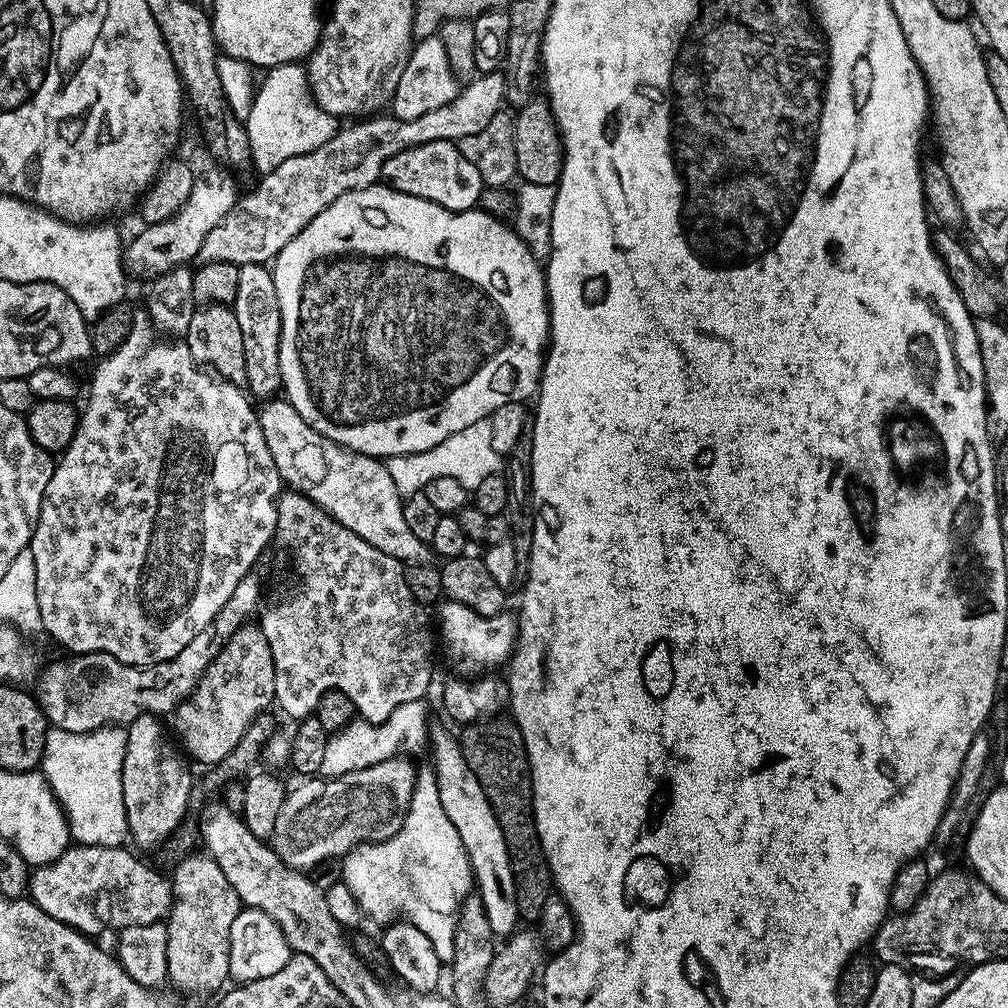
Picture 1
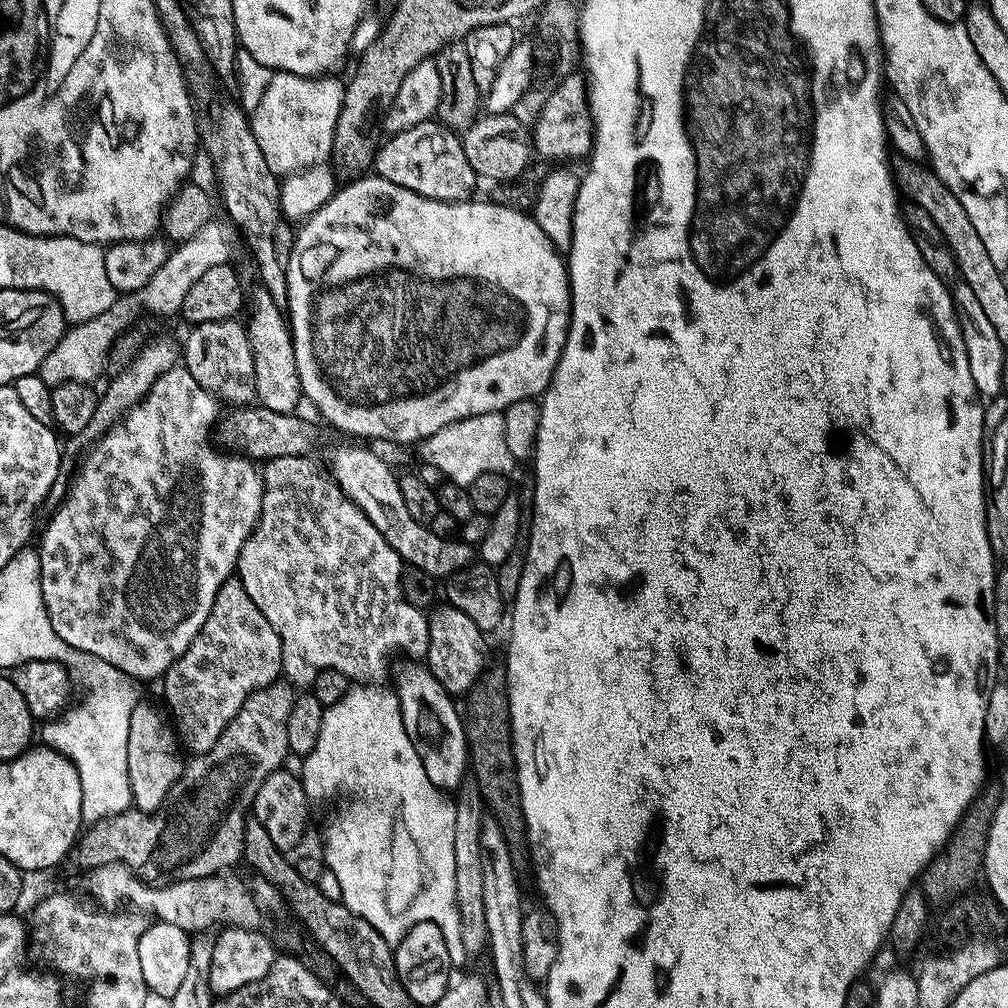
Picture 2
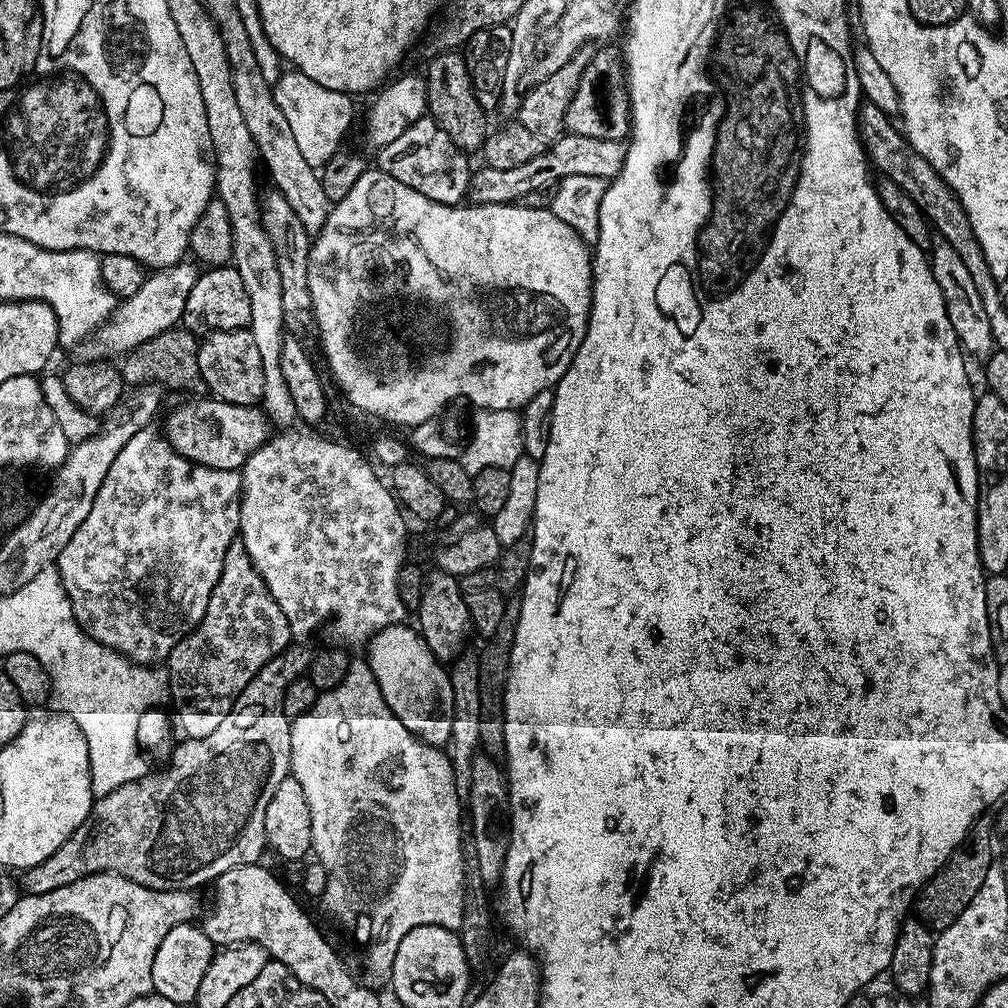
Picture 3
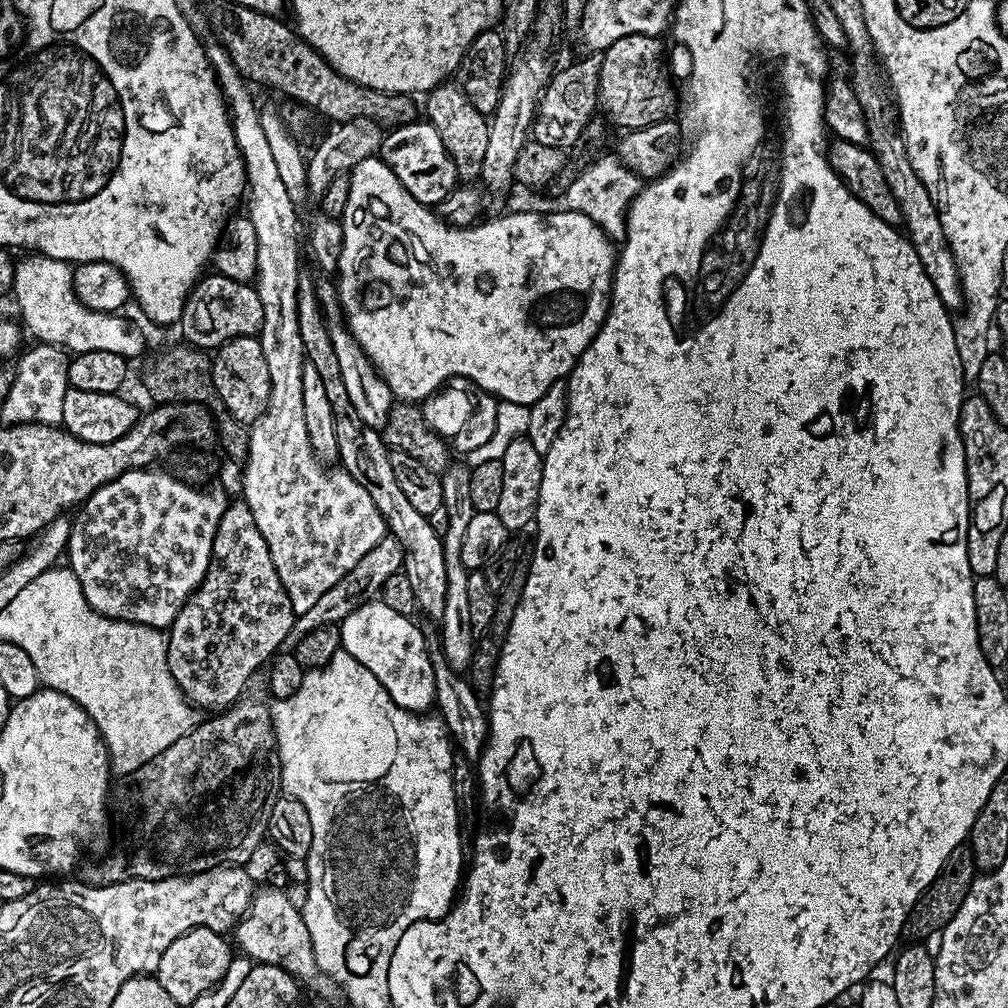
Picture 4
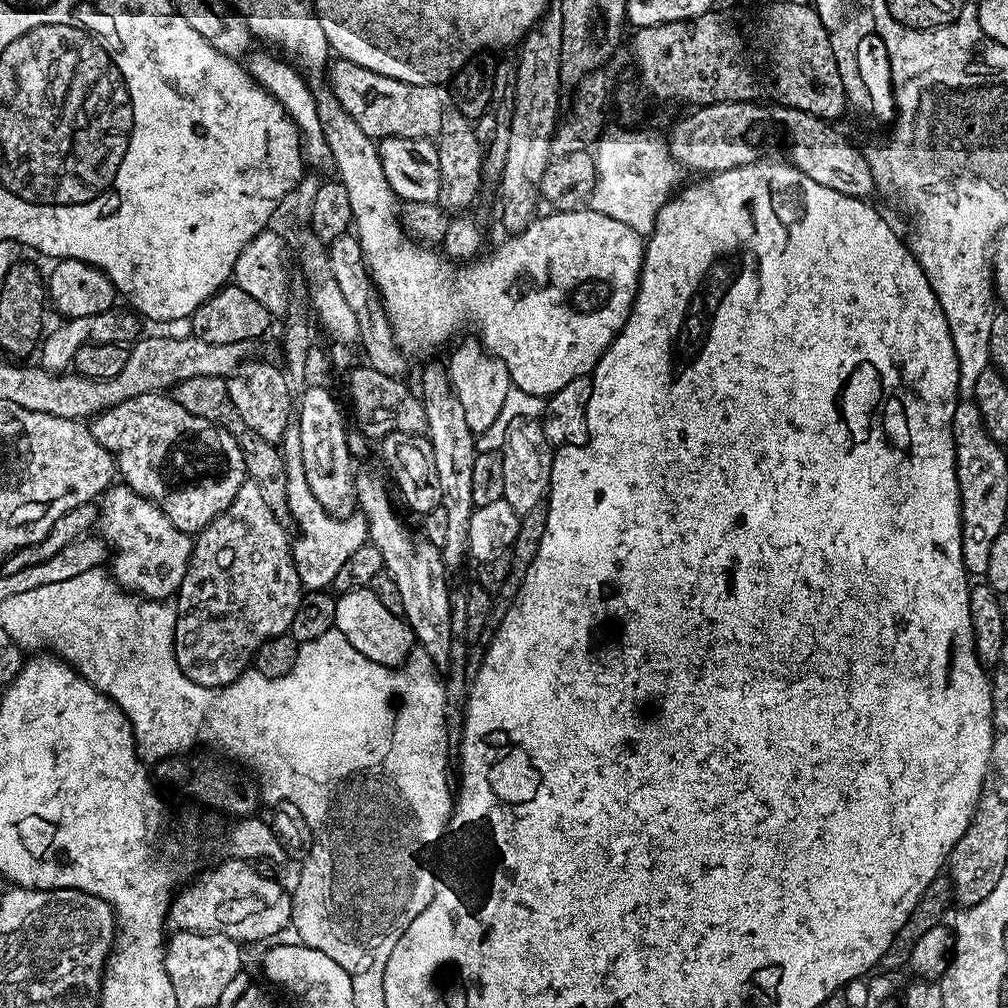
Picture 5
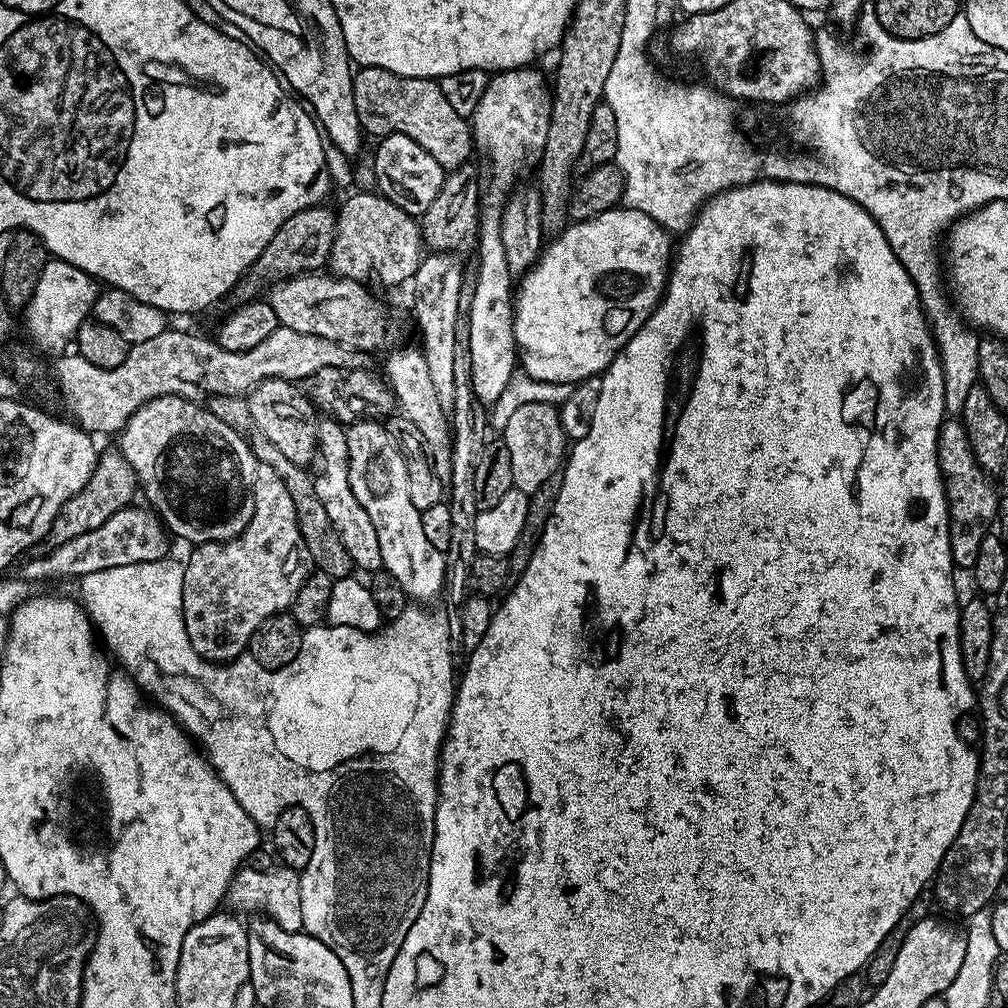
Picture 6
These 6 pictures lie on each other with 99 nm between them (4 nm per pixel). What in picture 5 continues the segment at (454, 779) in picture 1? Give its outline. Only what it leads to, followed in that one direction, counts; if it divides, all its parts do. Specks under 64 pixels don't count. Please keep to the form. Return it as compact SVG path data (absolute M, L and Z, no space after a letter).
M369 587L359 588L353 592L341 592L336 596L336 623L335 628L370 662L384 664L387 668L399 668L414 652L414 637L412 627L403 616L390 614L386 607L378 602Z

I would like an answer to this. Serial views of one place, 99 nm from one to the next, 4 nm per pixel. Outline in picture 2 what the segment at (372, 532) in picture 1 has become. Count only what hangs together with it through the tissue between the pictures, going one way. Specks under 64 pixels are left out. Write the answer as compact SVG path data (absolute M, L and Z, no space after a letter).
M344 442L344 443L348 443L348 444L344 444L341 446L341 448L336 448L332 452L332 472L330 471L331 479L335 480L337 486L339 486L340 489L342 489L342 491L345 494L347 494L347 496L350 497L357 504L357 506L360 507L360 509L362 510L362 514L366 514L366 518L370 518L370 522L374 522L374 526L378 530L378 534L382 534L382 538L386 538L386 542L389 544L390 547L392 547L392 549L395 550L395 552L397 552L397 554L400 556L401 561L403 561L405 565L412 565L414 567L418 567L419 570L424 570L427 574L430 574L435 578L447 578L449 576L454 575L455 572L465 571L465 569L467 569L469 565L471 565L468 563L471 562L472 556L474 560L473 545L468 544L461 538L448 539L446 537L439 537L431 532L429 525L419 524L418 522L414 522L414 518L410 518L410 510L406 510L406 502L402 502L402 490L400 489L400 482L397 473L395 474L392 473L392 470L394 470L393 465L389 463L388 460L387 462L384 461L383 458L380 457L378 453L371 452L371 450L368 449L371 447L360 446L364 448L358 448L356 445L354 445L357 443L354 442Z

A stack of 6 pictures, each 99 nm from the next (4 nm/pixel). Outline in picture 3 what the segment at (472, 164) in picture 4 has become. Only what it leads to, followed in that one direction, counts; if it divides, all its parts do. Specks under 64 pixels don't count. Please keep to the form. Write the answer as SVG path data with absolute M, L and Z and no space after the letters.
M449 50L437 53L430 59L432 60L428 70L424 72L429 117L446 131L447 136L458 146L460 151L466 154L472 154L474 150L479 151L490 130L489 117L484 108L479 106L478 100L474 96L463 53Z

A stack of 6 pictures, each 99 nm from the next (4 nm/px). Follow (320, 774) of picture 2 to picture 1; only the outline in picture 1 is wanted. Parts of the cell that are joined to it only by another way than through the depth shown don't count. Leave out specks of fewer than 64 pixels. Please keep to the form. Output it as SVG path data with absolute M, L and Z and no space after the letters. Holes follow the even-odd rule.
M424 700L404 702L386 722L369 724L367 720L353 719L341 732L331 733L326 742L326 755L322 758L320 772L325 777L341 776L357 772L380 764L384 760L391 760L408 752L418 752L423 744L425 747L428 738L428 710ZM421 767L416 773L412 801L398 834L389 840L359 844L357 848L350 849L342 858L342 867L342 883L354 894L368 920L388 922L395 917L392 916L395 912L401 912L407 923L423 930L438 958L442 962L451 962L457 915L474 881L462 838L458 838L454 822L450 822L450 818L446 818L446 810L442 810L436 773L431 767Z

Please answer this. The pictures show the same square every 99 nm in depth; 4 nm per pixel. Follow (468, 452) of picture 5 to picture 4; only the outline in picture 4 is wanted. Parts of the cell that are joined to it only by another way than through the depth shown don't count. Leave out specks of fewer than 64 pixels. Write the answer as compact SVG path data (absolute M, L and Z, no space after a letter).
M453 463L447 471L441 473L443 505L449 515L449 523L446 534L441 537L443 542L443 557L446 561L446 605L443 610L443 618L440 621L442 627L442 645L440 651L446 658L446 662L452 669L464 672L472 664L473 650L475 648L476 633L470 623L470 609L467 604L467 583L469 569L462 562L462 543L466 538L467 527L477 512L470 497L469 474L471 467L467 463Z

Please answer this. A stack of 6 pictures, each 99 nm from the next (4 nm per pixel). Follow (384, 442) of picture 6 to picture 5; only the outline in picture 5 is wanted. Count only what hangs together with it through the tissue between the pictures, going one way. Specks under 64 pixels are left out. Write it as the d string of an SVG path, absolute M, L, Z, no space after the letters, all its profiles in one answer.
M357 475L354 480L354 500L364 519L368 521L370 543L382 554L384 571L398 584L398 591L402 596L403 617L412 627L415 643L424 647L421 648L423 653L431 658L437 669L447 669L450 658L451 602L450 590L444 581L446 569L441 560L441 549L427 542L421 543L421 548L416 548L407 526L392 509L392 500L388 497L382 481Z

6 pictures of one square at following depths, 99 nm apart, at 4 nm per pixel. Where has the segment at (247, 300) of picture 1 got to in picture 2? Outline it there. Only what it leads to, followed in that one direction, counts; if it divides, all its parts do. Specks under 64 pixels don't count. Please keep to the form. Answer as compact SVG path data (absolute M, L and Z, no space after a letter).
M256 286L250 292L250 307L247 309L248 320L246 327L250 338L250 350L254 354L254 386L256 387L256 400L262 407L268 407L272 411L295 413L296 403L301 403L300 379L298 378L298 366L294 362L294 346L292 345L292 330L286 319L286 312L281 305L274 302L274 298L263 286Z

